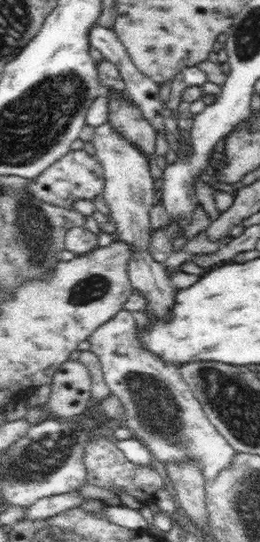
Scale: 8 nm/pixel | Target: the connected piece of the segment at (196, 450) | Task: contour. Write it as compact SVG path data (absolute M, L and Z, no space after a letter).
M122 307L114 318L99 326L87 338L90 342L89 350L98 356L102 364L103 375L110 393L116 395L122 403L122 409L124 409L122 424L134 434L134 438L146 446L155 460L162 463L166 461L181 463L186 459L196 459L200 461L205 482L211 481L222 469L233 463L233 458L238 452L235 452L226 443L226 439L216 431L215 426L208 420L202 405L187 386L179 368L172 363L162 361L160 356L154 355L150 349L146 349L146 345L140 341L136 330L136 321L134 321L131 312Z

